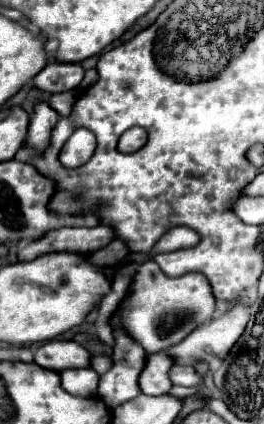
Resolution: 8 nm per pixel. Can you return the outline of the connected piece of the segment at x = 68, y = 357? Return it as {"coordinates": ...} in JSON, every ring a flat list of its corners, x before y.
{"coordinates":[[49,341,35,351,35,363,51,369,85,369,91,363,91,355,75,341]]}

